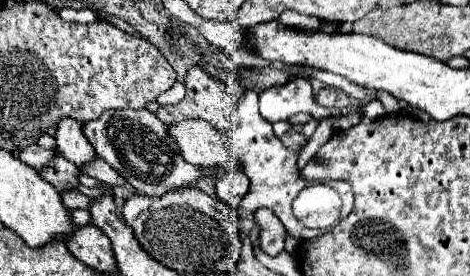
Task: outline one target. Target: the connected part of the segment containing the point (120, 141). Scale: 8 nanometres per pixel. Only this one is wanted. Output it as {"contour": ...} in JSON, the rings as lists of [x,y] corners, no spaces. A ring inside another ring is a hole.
{"contour":[[[148,109],[104,111],[100,119],[88,121],[84,125],[84,135],[94,145],[96,155],[100,159],[104,159],[110,167],[124,175],[126,183],[130,183],[138,193],[148,197],[160,197],[168,191],[188,187],[190,183],[196,183],[202,177],[214,175],[214,169],[204,169],[186,163],[180,155],[180,149],[176,147],[176,139],[168,135],[168,127]]]}

